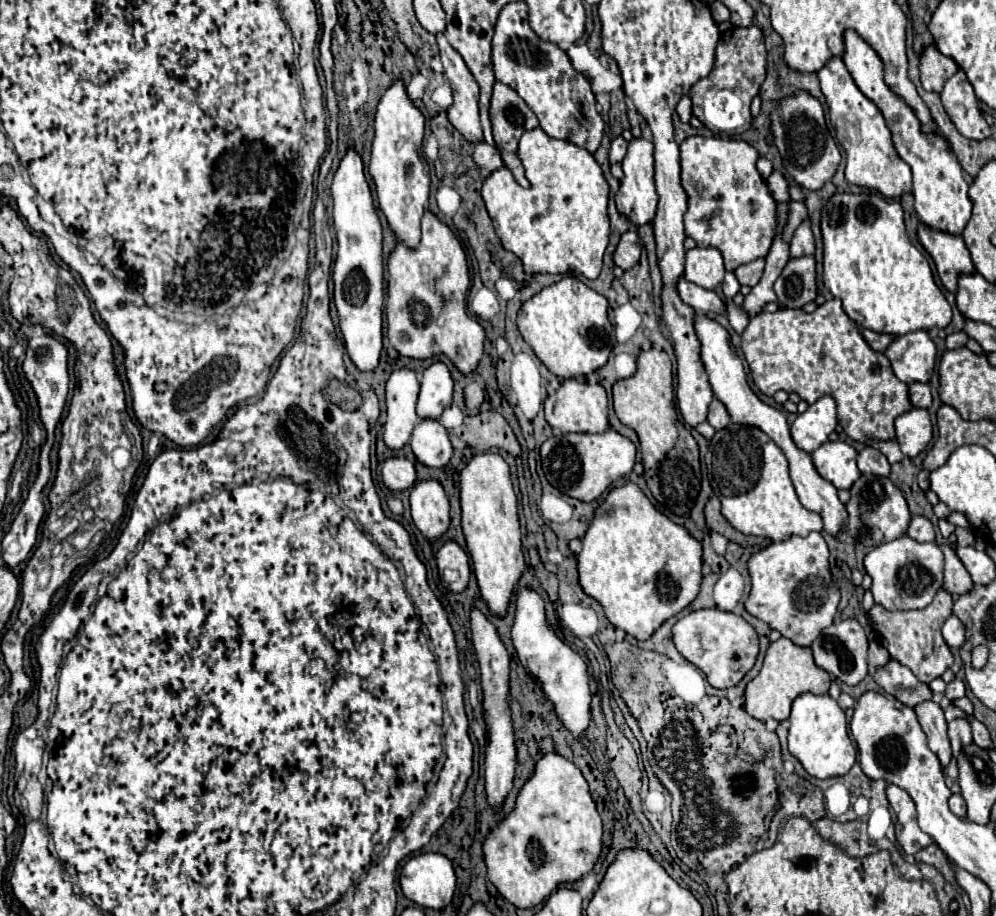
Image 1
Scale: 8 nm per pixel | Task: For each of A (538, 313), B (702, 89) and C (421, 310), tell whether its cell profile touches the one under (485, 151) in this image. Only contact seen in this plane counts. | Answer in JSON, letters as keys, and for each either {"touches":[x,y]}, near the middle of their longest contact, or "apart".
{"A":"apart","B":"apart","C":"apart"}

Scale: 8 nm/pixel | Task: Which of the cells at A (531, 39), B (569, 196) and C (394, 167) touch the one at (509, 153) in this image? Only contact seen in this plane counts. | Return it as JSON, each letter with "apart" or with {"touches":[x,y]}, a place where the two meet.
{"A":{"touches":[521,99]},"B":{"touches":[521,162]},"C":"apart"}

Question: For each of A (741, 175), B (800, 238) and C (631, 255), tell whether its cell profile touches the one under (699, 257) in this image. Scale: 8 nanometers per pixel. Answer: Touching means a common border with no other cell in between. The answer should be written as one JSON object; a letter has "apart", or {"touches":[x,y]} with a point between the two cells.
{"A":{"touches":[718,250]},"B":"apart","C":"apart"}

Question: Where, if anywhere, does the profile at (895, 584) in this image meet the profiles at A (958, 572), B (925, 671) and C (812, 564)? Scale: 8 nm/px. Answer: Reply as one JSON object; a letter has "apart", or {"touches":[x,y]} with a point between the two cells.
{"A":{"touches":[943,565]},"B":{"touches":[909,609]},"C":"apart"}

